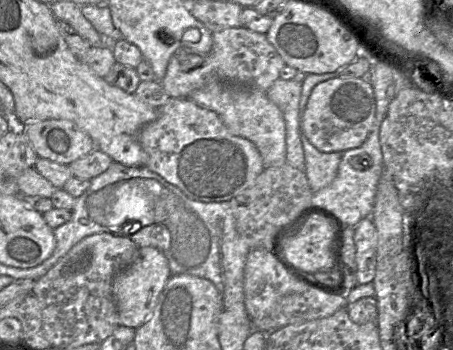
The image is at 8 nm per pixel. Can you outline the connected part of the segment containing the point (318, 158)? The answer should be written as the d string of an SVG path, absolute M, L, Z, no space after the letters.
M301 133L304 152L304 172L312 192L328 186L336 177L343 152L322 152Z

